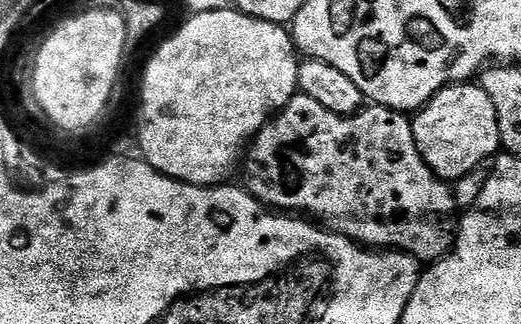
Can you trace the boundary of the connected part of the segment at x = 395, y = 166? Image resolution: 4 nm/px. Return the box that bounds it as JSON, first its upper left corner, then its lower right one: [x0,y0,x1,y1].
[241,94,457,262]

